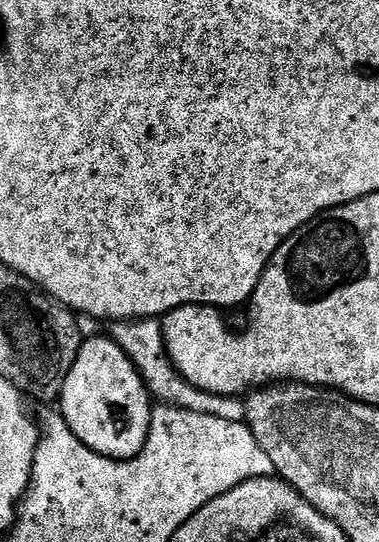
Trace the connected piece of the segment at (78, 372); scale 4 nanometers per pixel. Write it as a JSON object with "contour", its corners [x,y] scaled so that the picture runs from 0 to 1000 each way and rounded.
{"contour":[[[288,620],[269,624],[230,622],[211,649],[190,672],[190,686],[169,699],[169,716],[158,736],[158,762],[185,784],[190,799],[243,834],[277,845],[356,845],[380,827],[396,801],[396,760],[401,736],[375,697],[359,686],[348,664],[314,642]]]}

